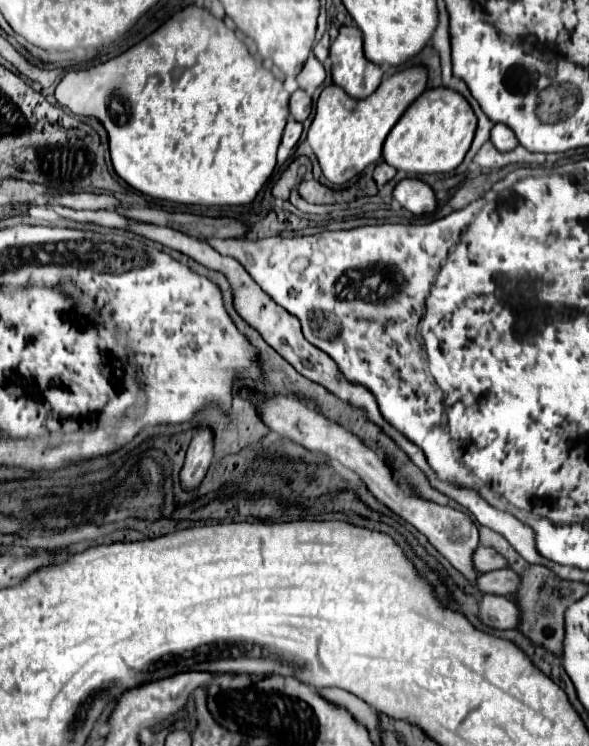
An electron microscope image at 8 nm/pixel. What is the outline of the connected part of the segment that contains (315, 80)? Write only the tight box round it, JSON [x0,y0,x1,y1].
[297,55,325,93]

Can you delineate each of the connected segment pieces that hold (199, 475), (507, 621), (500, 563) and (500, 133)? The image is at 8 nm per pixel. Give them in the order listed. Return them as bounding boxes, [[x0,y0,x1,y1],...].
[[179,429,213,491],[479,595,517,629],[473,547,507,573],[491,123,519,151]]

